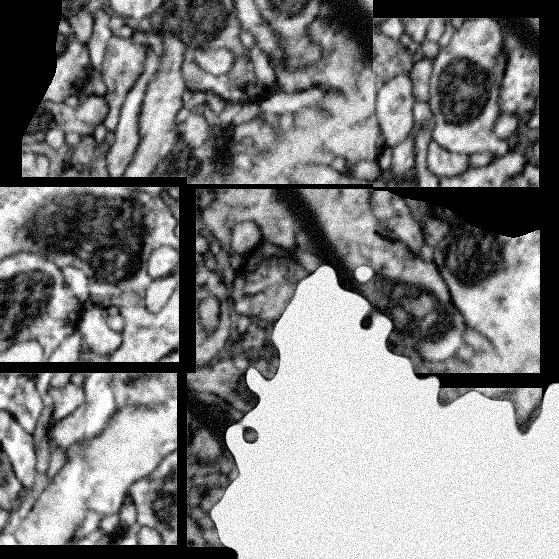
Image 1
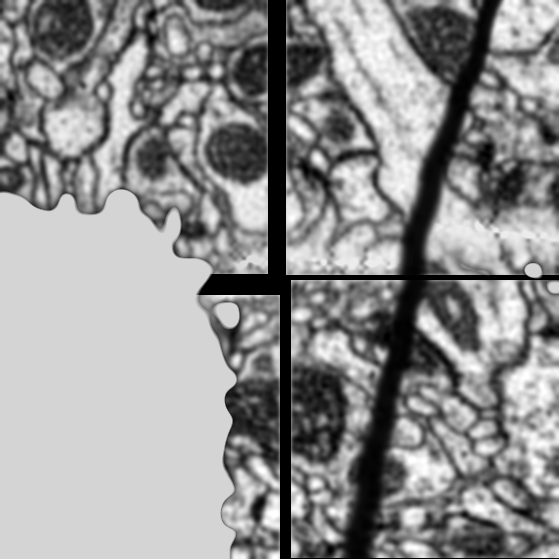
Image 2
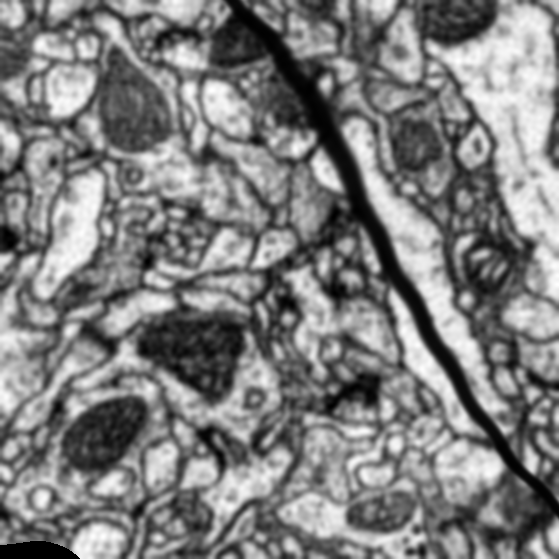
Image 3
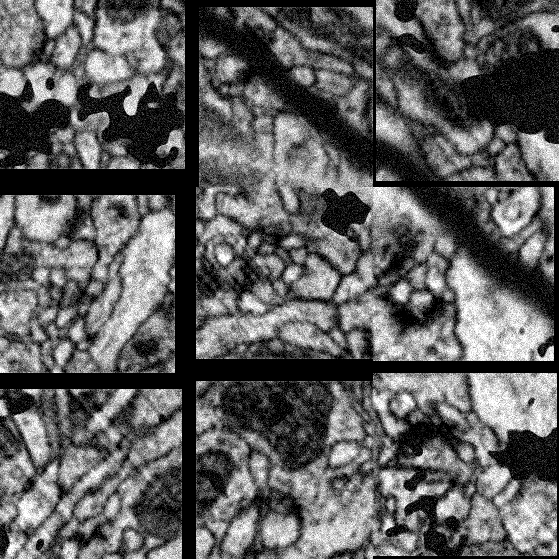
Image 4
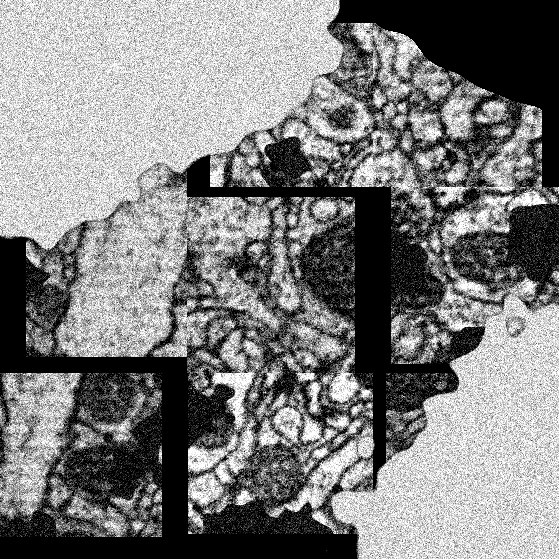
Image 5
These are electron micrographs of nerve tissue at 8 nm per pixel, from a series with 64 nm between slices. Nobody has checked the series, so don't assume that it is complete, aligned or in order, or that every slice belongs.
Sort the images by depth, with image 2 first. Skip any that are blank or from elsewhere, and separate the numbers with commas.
2, 5, 1, 4, 3

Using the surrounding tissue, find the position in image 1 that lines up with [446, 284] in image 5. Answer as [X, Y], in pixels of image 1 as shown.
[28, 252]

